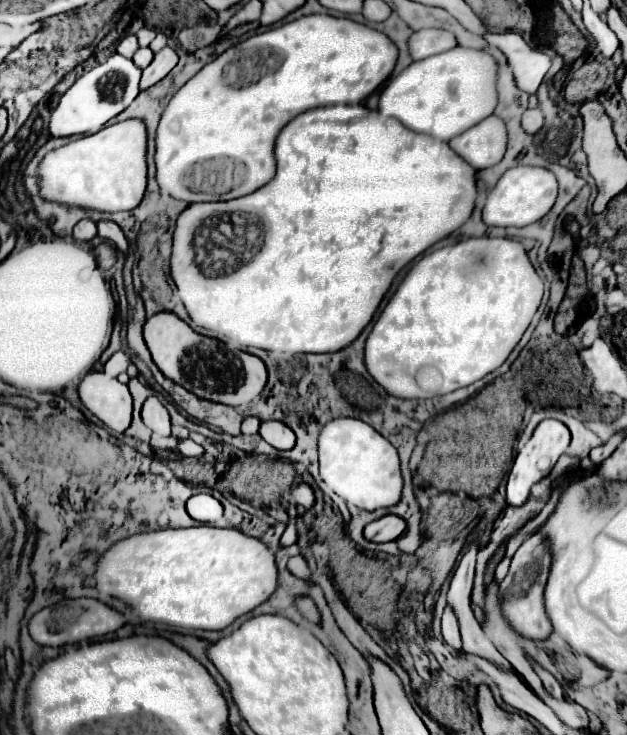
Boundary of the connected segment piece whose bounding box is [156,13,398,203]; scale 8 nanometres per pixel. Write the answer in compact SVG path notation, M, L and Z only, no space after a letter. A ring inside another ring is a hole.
M306 15L306 17L300 17L292 23L286 23L282 27L276 27L276 29L270 29L266 33L260 33L260 35L254 35L250 37L248 41L244 41L242 45L238 45L238 49L230 49L226 53L226 61L230 61L230 53L234 53L234 59L236 55L240 55L238 59L250 59L250 63L258 63L256 71L252 69L250 77L256 79L256 81L250 81L250 85L230 85L230 81L220 81L220 57L214 59L212 63L208 63L200 73L196 73L168 103L162 119L160 119L160 125L158 125L158 135L156 135L156 167L158 167L158 183L162 187L164 193L176 197L176 199L184 199L188 203L202 203L202 201L230 201L230 199L238 199L238 197L244 197L248 193L254 193L256 189L260 189L262 185L266 185L274 173L276 173L276 157L274 157L274 141L278 137L278 133L284 129L284 125L288 125L298 113L302 111L308 111L312 107L326 107L326 105L336 105L336 103L360 103L362 99L366 99L394 69L396 65L396 59L398 59L398 47L382 33L382 31L376 31L376 29L370 29L362 23L356 23L356 21L350 21L350 19L344 19L344 17L332 17L332 15Z

